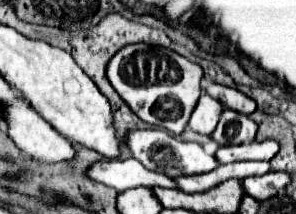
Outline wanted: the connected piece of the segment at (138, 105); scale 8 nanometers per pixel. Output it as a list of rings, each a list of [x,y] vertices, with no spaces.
[[[131,44],[119,52],[133,54],[113,56],[109,62],[109,66],[117,66],[117,70],[111,70],[111,74],[107,74],[117,94],[143,122],[165,128],[175,134],[183,134],[201,94],[201,78],[203,78],[201,66],[161,46]]]

